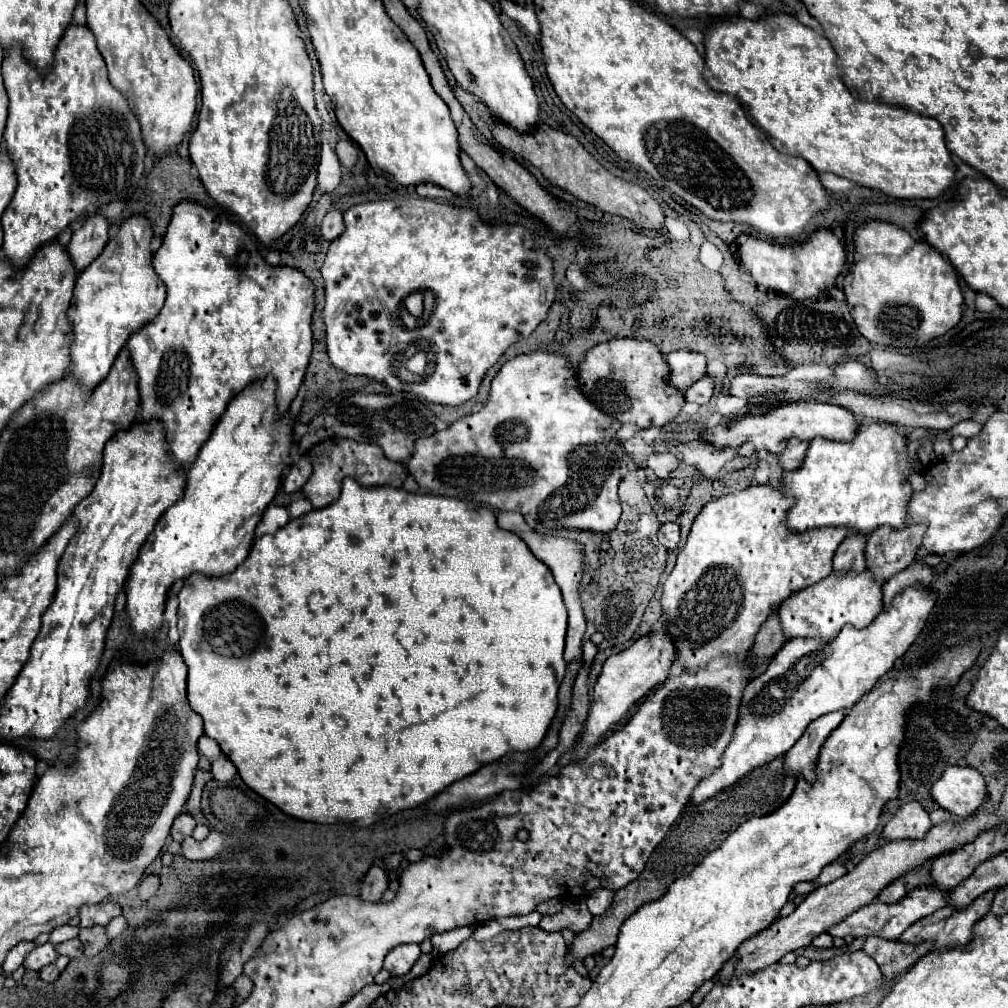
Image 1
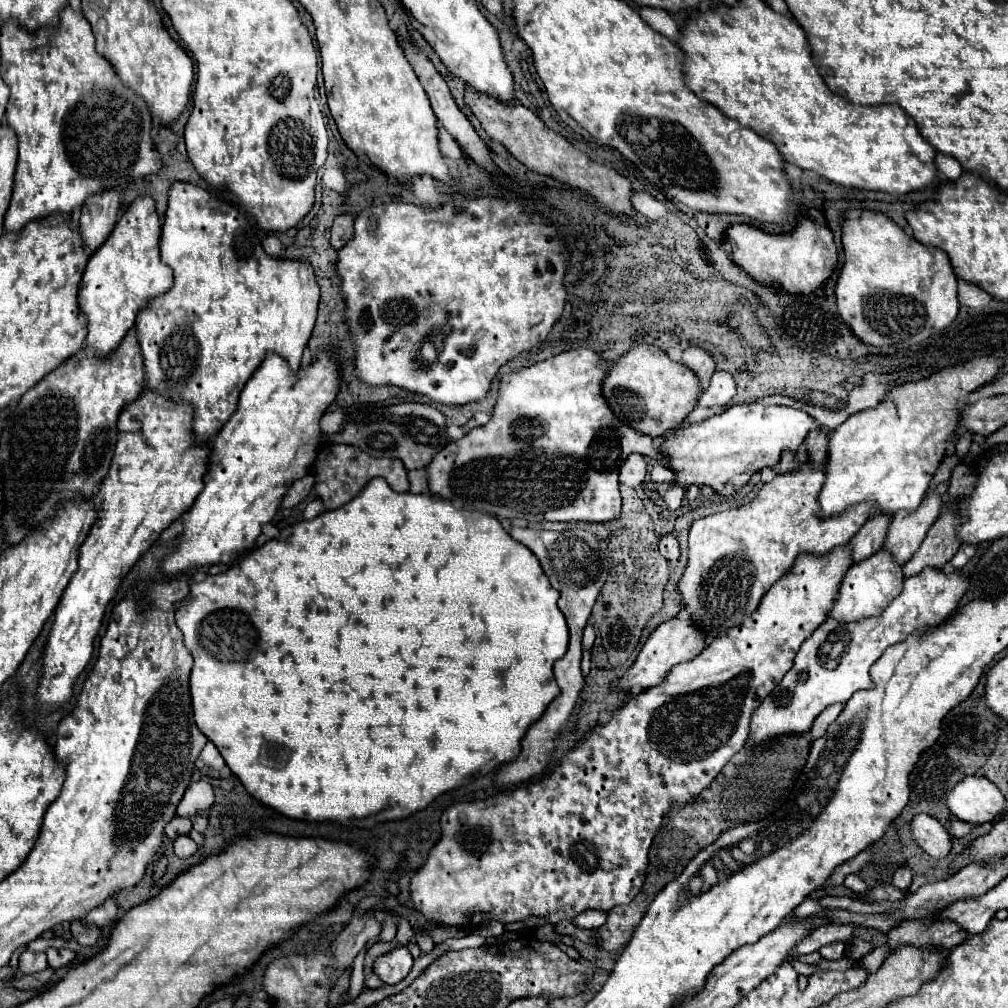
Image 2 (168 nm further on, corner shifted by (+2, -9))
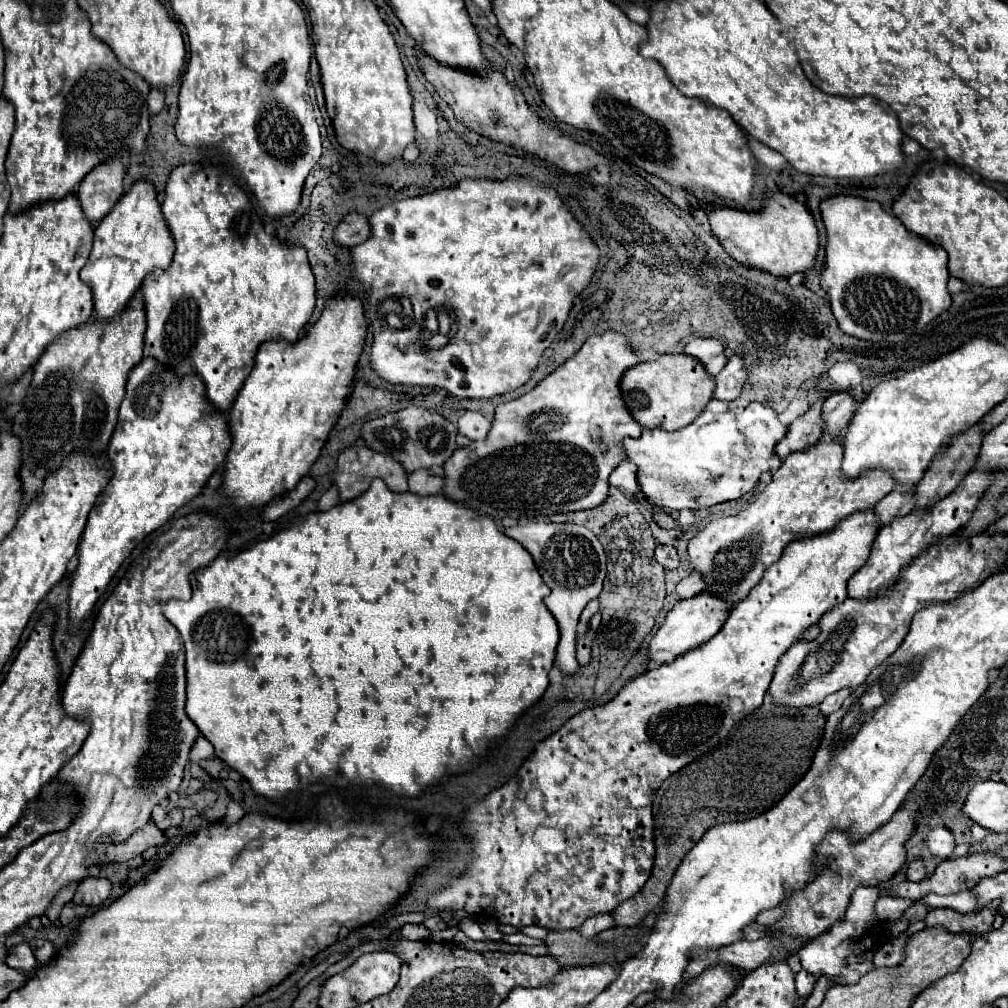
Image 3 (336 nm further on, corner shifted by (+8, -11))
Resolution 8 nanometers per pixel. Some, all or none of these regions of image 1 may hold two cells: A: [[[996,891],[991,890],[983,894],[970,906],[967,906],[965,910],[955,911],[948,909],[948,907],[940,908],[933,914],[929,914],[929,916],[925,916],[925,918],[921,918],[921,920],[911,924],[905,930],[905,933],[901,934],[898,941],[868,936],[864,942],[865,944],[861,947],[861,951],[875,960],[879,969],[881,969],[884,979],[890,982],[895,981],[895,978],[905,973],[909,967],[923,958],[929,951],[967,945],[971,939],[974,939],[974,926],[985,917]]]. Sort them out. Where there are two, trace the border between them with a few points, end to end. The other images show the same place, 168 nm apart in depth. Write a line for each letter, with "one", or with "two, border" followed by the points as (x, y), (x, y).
A: two, border (897, 941), (911, 943), (915, 946), (921, 942), (928, 941), (931, 944), (932, 950)

